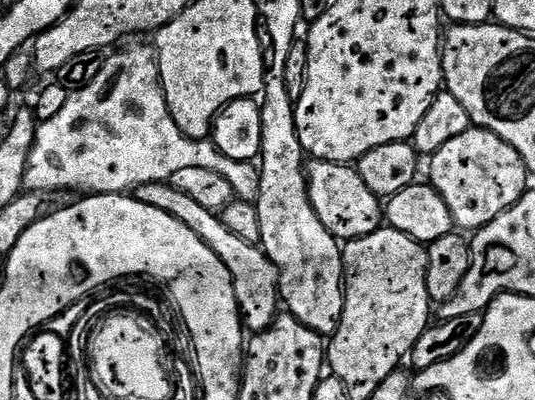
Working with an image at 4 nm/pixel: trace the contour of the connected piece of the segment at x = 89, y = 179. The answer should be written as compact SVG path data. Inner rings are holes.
M153 46L146 47L130 47L127 51L115 50L114 56L107 58L102 64L100 73L88 85L84 85L80 90L70 94L68 101L64 105L64 109L60 109L60 113L56 113L56 117L52 117L48 121L39 123L38 132L36 133L36 141L32 145L32 153L30 154L30 167L26 170L26 191L37 191L39 193L47 193L46 191L82 191L78 193L89 193L92 195L120 195L123 193L133 192L134 188L140 185L148 185L149 183L164 183L170 180L176 173L180 173L180 169L212 169L212 173L220 173L220 177L224 177L224 181L228 181L228 185L232 185L235 196L244 200L246 203L254 203L260 193L260 173L258 172L258 163L249 163L248 161L232 161L232 157L224 157L224 153L220 153L220 149L216 149L213 141L206 139L190 139L176 125L176 121L172 121L170 110L166 104L166 95L162 92L162 82L158 76L158 56Z

